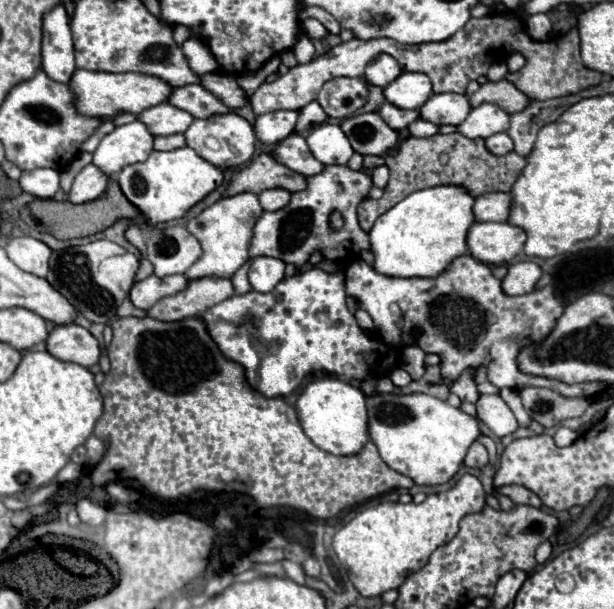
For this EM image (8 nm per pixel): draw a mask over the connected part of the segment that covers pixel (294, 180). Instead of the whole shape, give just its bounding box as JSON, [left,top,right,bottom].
[226,152,306,196]

